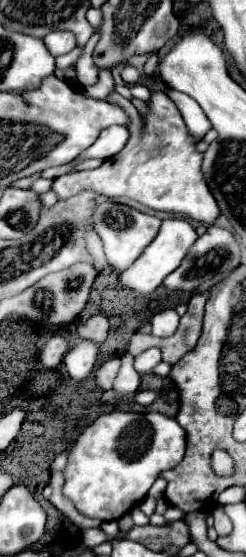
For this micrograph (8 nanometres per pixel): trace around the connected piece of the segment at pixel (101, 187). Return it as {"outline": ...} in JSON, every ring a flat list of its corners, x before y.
{"outline":[[118,92,108,94,106,102,118,104,130,118,126,126,130,132,130,138,124,150,114,158,106,160,96,170,76,172,76,174,56,178,52,190,62,200,76,196,82,190,92,190,104,196,128,196,152,210,186,214,198,222,212,224,220,214,220,210,202,174,202,154,196,150,196,144,200,140,186,130,186,124,178,108,174,106,174,102,162,92,154,92,148,102,150,104,148,118,142,118,136,112,134,104,122,98]]}

